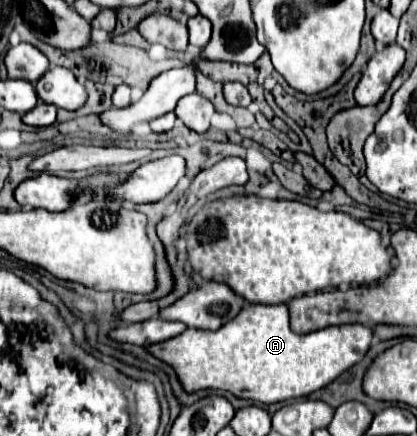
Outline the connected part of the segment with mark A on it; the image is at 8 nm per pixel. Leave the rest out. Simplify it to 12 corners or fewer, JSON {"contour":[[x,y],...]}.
{"contour":[[285,304],[145,346],[187,394],[303,398],[357,364],[361,324],[295,334]]}

